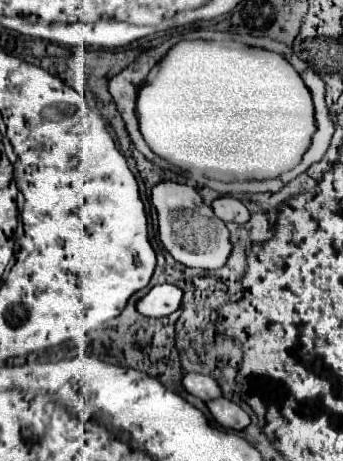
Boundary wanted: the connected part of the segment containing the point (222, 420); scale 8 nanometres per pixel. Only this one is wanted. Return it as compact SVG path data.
M217 397L207 401L207 407L213 415L213 419L223 427L223 429L235 429L235 431L243 431L251 419L247 415L247 411L237 405L235 401L227 399L227 397Z

